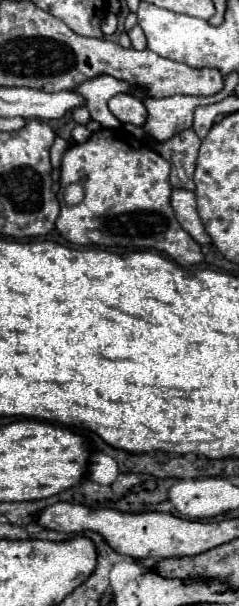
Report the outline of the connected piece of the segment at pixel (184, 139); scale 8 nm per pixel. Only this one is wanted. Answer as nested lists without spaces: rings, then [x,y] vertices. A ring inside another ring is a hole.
[[[184,130],[182,134],[176,134],[166,142],[152,144],[152,148],[170,162],[172,188],[194,190],[194,168],[196,168],[196,156],[200,148],[200,138],[196,136],[196,132]]]

